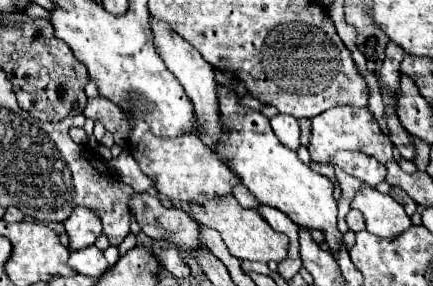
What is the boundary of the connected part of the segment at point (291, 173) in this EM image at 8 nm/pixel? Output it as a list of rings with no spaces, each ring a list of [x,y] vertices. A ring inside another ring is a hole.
[[[219,86],[217,90],[223,124],[223,136],[217,146],[217,156],[233,166],[255,200],[281,210],[301,228],[323,232],[325,242],[329,244],[329,252],[337,254],[345,242],[341,230],[337,228],[337,200],[333,196],[333,182],[325,176],[315,174],[297,158],[295,152],[283,148],[269,126],[269,118],[265,118],[257,110],[243,110],[237,104],[237,94],[229,88]]]

